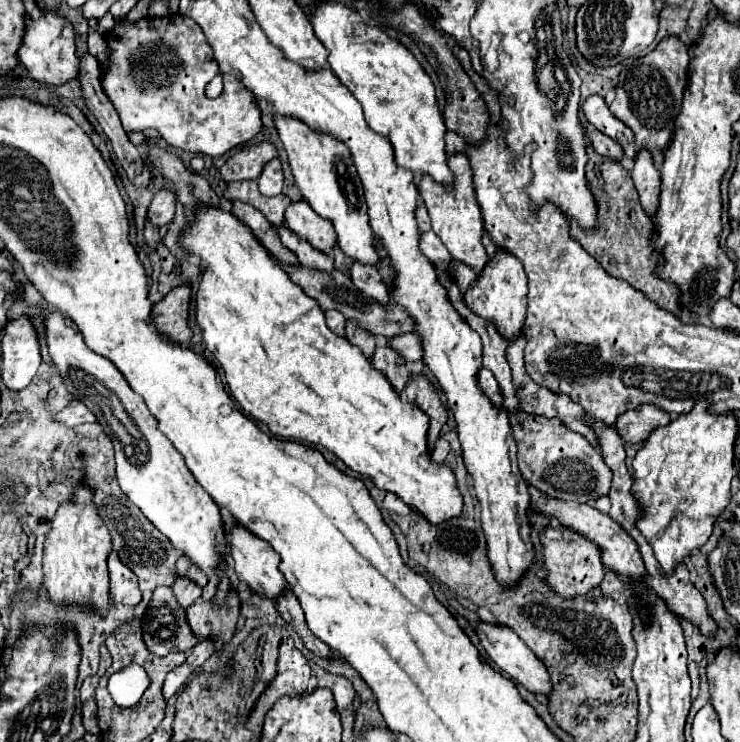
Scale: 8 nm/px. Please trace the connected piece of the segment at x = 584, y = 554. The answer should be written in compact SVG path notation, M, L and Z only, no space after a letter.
M547 526L539 532L539 540L543 546L543 566L547 568L547 578L543 582L561 598L583 596L603 582L605 566L601 562L601 550L591 540L565 526Z

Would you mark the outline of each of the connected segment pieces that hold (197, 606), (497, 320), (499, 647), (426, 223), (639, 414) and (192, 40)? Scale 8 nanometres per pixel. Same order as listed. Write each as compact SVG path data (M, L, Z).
M235 592L227 596L223 606L215 606L199 598L193 606L187 608L187 622L195 638L199 642L211 638L217 644L217 648L223 648L225 644L231 642L237 618L239 618L239 600Z
M497 252L495 258L487 262L477 282L465 292L463 298L465 298L465 304L475 314L483 316L483 320L487 322L493 322L501 338L505 338L507 342L513 342L521 336L521 326L527 312L527 276L521 262L515 256L507 252Z
M475 622L473 624L475 628L475 634L479 636L479 642L481 646L487 650L489 658L503 670L507 672L511 678L515 678L517 682L521 682L529 692L537 694L547 694L551 690L551 680L549 680L549 674L545 670L545 664L525 646L525 642L509 628L509 626L501 626L501 624L491 624L491 622Z
M419 200L419 206L417 206L417 222L419 222L419 230L421 232L429 232L431 230L431 218L427 214L427 208L425 204Z
M641 404L635 410L623 412L617 418L615 428L625 442L643 444L651 436L651 430L665 426L667 422L671 422L671 416L667 412L659 410L653 404Z
M173 14L163 18L143 18L133 26L115 22L115 28L105 36L109 44L111 66L103 72L101 86L113 106L119 112L125 132L153 128L161 138L187 152L203 152L209 156L221 156L227 150L253 140L261 130L259 106L255 106L255 96L233 76L223 76L223 92L219 98L207 98L205 86L219 74L219 66L213 58L213 50L203 34L203 30L187 16Z

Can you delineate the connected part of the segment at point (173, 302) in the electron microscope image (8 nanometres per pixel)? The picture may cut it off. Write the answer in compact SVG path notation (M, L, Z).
M183 284L173 288L161 302L153 306L151 320L155 320L157 330L165 334L173 344L189 342L193 336L187 324L189 298L191 298L191 290L187 284Z

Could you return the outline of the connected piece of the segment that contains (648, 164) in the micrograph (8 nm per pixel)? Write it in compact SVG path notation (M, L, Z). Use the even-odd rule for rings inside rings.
M647 150L637 152L637 158L631 168L631 178L639 192L639 200L645 214L655 220L655 210L659 208L661 176L659 176L659 170L653 166L653 158Z

